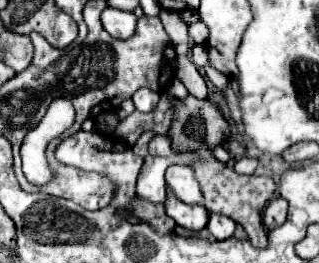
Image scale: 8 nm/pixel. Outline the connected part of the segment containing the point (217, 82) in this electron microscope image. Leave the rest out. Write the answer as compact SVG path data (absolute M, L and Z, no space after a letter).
M209 63L205 65L205 73L207 73L209 81L211 81L211 83L213 83L217 89L225 89L225 85L227 85L227 81L229 81L229 79L225 79L225 77L223 77L219 71L215 73L215 69L213 69Z

